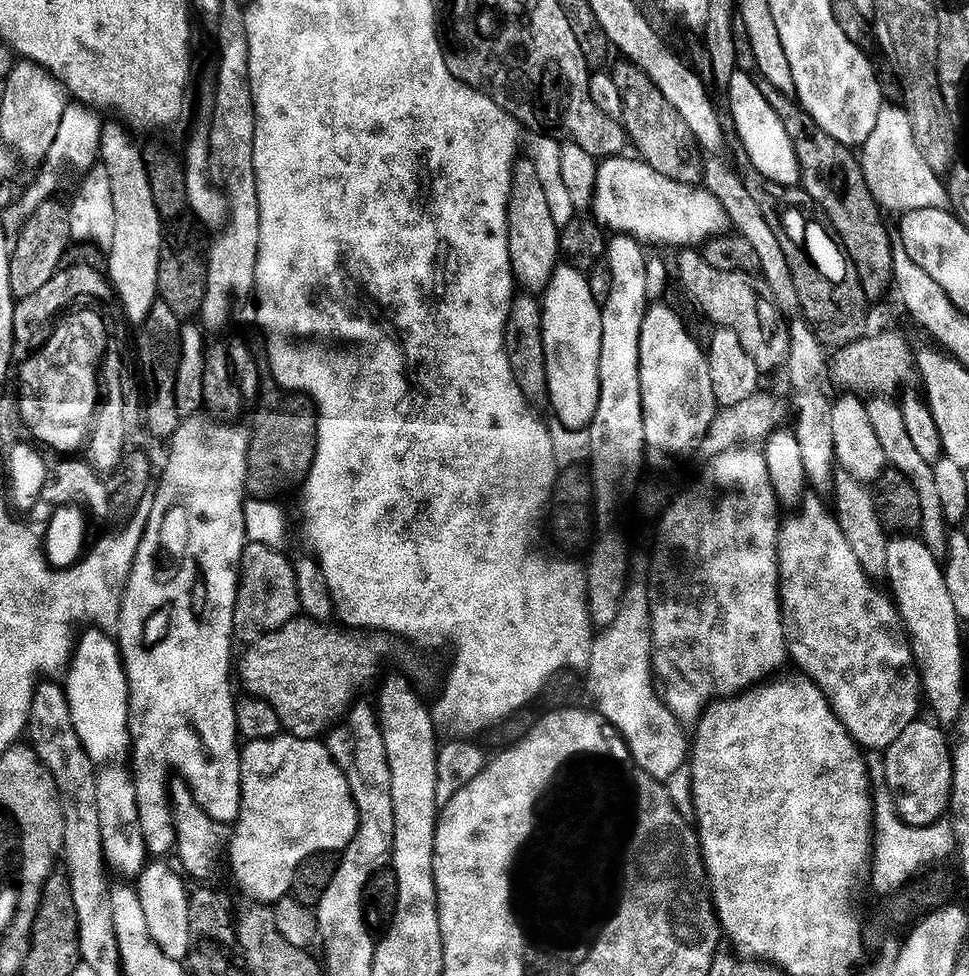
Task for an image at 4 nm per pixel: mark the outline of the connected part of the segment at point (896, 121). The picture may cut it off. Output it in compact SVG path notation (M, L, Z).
M891 104L881 107L877 125L861 147L860 154L868 190L885 213L894 212L901 216L922 209L948 210L951 207L948 187L930 164L929 155L918 146L907 109Z

